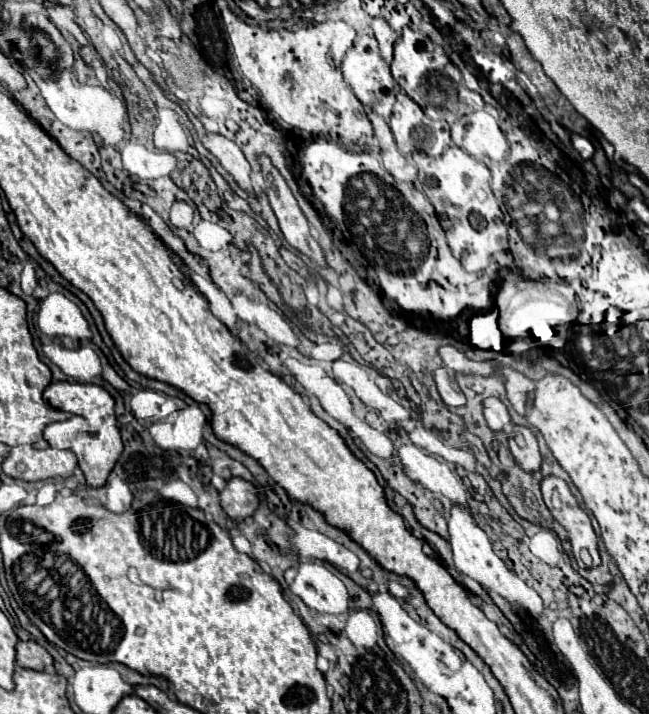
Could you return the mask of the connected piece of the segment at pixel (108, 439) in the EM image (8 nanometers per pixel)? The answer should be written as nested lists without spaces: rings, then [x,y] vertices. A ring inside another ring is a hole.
[[[52,381],[42,397],[54,409],[72,414],[66,421],[50,423],[50,427],[44,431],[44,439],[54,449],[70,449],[78,457],[78,465],[86,477],[86,483],[90,487],[102,487],[122,453],[122,439],[114,417],[114,399],[100,385],[68,381]]]

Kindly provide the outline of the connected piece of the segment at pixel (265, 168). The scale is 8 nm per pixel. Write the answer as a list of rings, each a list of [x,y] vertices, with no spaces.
[[[260,157],[258,159],[262,165],[262,175],[264,175],[264,185],[266,185],[266,195],[270,199],[270,205],[278,217],[280,229],[286,237],[286,241],[298,249],[302,255],[306,255],[308,259],[312,259],[318,267],[326,267],[326,259],[322,253],[322,247],[318,245],[318,241],[310,235],[308,229],[308,221],[302,215],[292,191],[288,189],[286,181],[282,179],[282,175],[272,167],[268,157]]]

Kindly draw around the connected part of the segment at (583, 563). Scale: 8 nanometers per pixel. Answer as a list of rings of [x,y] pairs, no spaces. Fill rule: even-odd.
[[[546,477],[542,481],[542,495],[554,519],[568,531],[568,539],[572,543],[572,553],[578,567],[598,567],[600,553],[596,545],[596,533],[592,529],[590,517],[580,509],[568,485],[558,477]]]

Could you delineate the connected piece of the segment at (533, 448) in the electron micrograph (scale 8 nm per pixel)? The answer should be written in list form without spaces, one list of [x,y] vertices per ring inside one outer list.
[[[514,425],[508,441],[510,441],[510,451],[512,451],[516,463],[518,463],[526,473],[540,471],[542,455],[540,455],[540,451],[538,451],[536,437],[534,437],[534,433],[532,433],[528,427]]]

